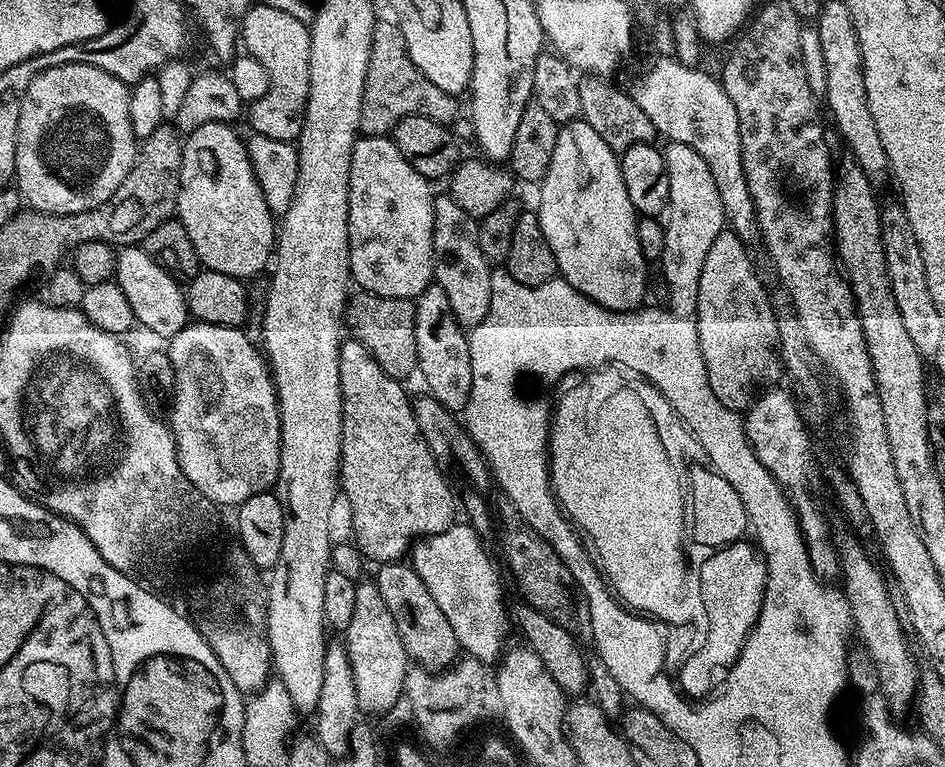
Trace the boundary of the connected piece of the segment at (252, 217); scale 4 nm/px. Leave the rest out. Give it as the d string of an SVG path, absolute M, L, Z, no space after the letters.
M206 122L206 126L198 126L198 130L187 133L186 139L183 141L184 157L182 158L182 166L180 167L180 189L178 190L178 198L176 199L175 215L182 222L182 226L186 226L186 234L190 234L190 242L194 242L194 250L198 254L201 265L207 271L230 274L231 276L236 276L239 280L247 281L249 279L248 276L256 276L264 267L264 271L269 267L276 247L278 224L272 215L272 211L266 206L266 198L258 186L258 178L248 161L248 145L242 139L242 136L240 140L239 134L232 127L233 125L228 122Z

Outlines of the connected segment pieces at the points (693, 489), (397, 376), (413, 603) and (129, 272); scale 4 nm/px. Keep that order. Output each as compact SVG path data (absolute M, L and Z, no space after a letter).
M696 464L686 472L686 500L690 505L690 533L694 536L697 549L717 550L731 549L737 542L745 539L750 525L746 506L742 506L742 498L738 498L738 490L722 478L711 466Z
M357 291L345 305L344 322L352 330L353 339L362 342L370 350L372 357L378 362L382 370L395 380L405 381L411 373L415 373L417 352L414 342L414 314L415 303L402 298L386 298L384 295L374 295L373 292Z
M395 560L379 565L375 571L378 594L382 594L382 602L386 602L394 618L394 626L398 626L398 638L402 638L402 646L408 651L409 661L429 670L449 667L461 655L462 649L458 638L454 638L450 622L446 622L446 614L442 614L438 602L434 602L430 595L430 590L426 590L426 582L418 578L408 562Z
M124 246L116 252L114 279L122 294L126 294L126 302L130 302L130 310L134 310L137 325L145 324L154 335L170 338L190 322L188 298L181 281L158 266L158 262L154 262L143 247Z

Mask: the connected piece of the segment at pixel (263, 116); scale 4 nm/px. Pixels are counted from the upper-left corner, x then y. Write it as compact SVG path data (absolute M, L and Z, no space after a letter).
M266 2L253 3L242 21L242 44L247 55L257 59L265 67L269 88L260 100L251 105L252 129L257 136L295 141L304 121L304 107L310 90L310 28L305 21L288 20L286 26L292 32L280 28L285 17Z

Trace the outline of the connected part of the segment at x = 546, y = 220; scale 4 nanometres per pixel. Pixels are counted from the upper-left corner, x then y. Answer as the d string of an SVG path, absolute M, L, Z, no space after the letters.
M583 118L561 124L554 142L554 158L550 158L550 166L543 180L539 181L538 188L542 234L546 234L546 242L550 242L556 271L562 279L570 282L574 290L586 294L586 298L615 312L631 312L641 307L645 303L644 291L648 288L650 264L638 246L638 213L630 202L630 194L626 194L618 153L610 150L610 146L602 142L602 137Z

